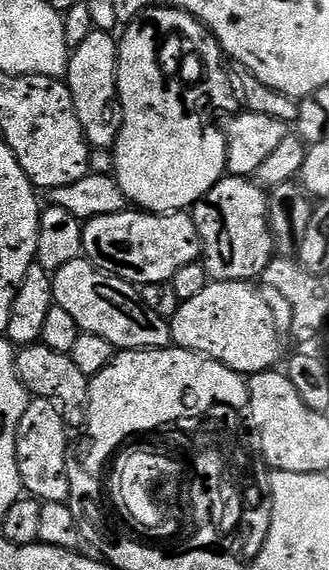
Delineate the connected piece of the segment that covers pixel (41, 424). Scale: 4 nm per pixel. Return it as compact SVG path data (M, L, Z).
M33 397L29 401L26 412L22 412L22 420L18 424L18 432L16 433L16 459L18 460L18 472L20 473L20 479L24 485L24 490L27 491L31 497L39 500L41 503L45 502L67 502L70 496L70 480L68 479L68 455L70 453L70 442L68 446L68 430L64 427L64 418L62 415L61 407L57 403L51 402L49 398L37 398Z

